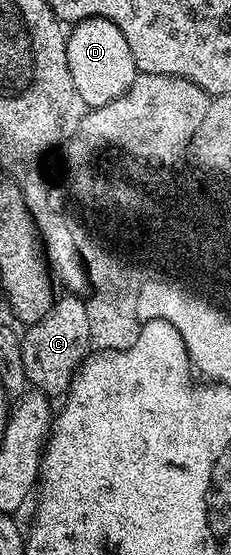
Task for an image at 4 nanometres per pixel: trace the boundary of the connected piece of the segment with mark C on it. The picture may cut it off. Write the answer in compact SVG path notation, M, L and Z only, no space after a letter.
M64 293L52 304L52 311L42 321L31 324L23 332L22 365L29 384L49 397L63 396L80 366L90 354L93 344L87 339L87 316L79 294Z

